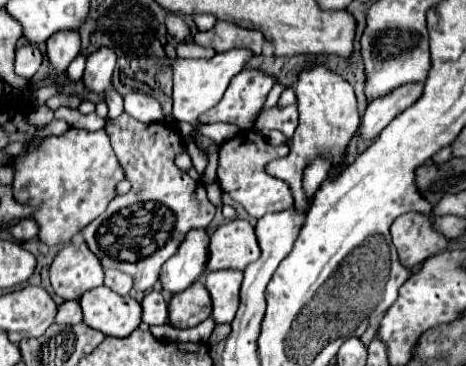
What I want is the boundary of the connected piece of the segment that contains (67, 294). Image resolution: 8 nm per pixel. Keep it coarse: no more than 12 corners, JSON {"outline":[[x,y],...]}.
{"outline":[[68,244],[50,266],[60,298],[102,286],[104,270],[86,244]]}

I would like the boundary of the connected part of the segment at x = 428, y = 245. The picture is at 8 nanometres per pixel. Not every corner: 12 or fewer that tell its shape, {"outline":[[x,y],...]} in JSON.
{"outline":[[404,214],[392,240],[404,266],[448,248],[434,218]]}

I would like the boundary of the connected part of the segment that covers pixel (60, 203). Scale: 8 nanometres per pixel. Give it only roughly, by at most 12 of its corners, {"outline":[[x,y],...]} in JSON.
{"outline":[[104,130],[16,158],[14,194],[62,244],[124,178]]}

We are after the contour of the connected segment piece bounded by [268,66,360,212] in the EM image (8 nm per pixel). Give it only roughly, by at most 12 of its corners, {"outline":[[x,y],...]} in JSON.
{"outline":[[324,66],[300,74],[300,124],[290,154],[268,172],[306,212],[304,168],[332,160],[342,172],[360,116],[352,86]]}

